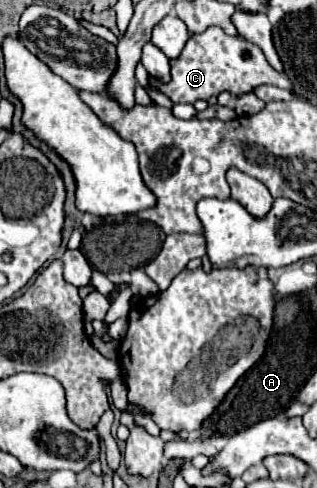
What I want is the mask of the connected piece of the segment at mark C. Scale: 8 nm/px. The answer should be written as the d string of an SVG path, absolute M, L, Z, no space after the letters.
M216 25L208 27L204 33L190 35L180 55L170 61L170 83L156 77L150 77L148 83L152 89L170 97L172 103L194 103L198 99L208 101L210 97L218 97L222 91L240 97L260 85L276 85L282 89L290 87L290 81L268 63L258 45L246 41L242 35L226 35L224 29Z

